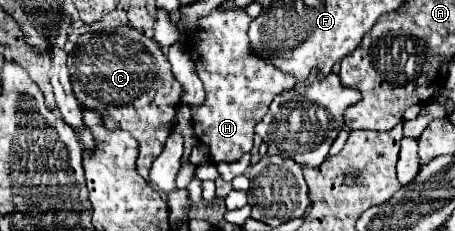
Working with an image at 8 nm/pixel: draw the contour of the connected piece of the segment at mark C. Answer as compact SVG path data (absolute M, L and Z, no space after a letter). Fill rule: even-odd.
M122 25L102 33L84 33L76 41L74 49L68 53L68 69L70 69L70 81L74 87L74 97L78 99L78 103L86 105L86 109L94 109L96 113L100 113L106 129L128 131L138 141L140 155L136 161L136 169L148 181L150 167L164 149L164 143L172 131L172 119L176 115L176 107L184 93L158 41L148 39L144 33L136 31L130 25Z

